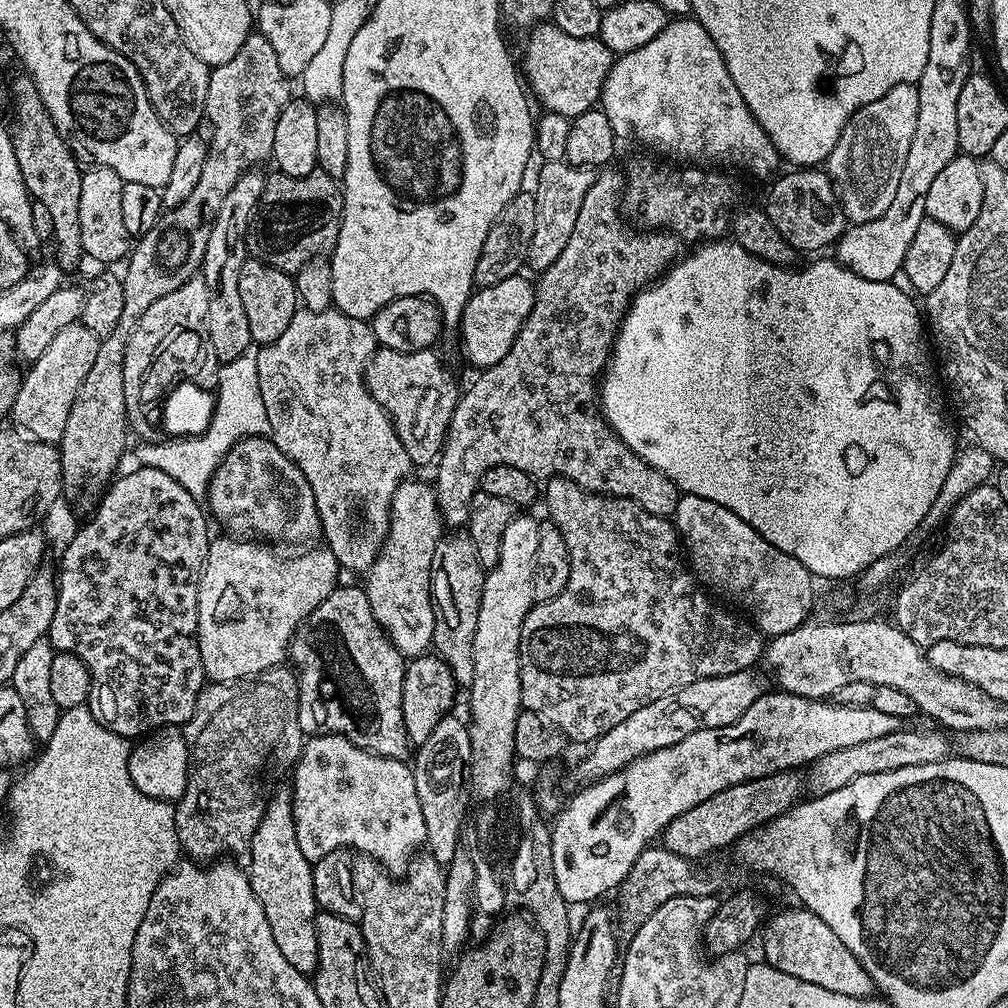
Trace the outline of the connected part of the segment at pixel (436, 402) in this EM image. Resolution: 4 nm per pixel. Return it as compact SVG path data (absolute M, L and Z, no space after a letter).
M377 347L364 367L364 385L368 387L368 393L382 406L382 410L386 410L398 438L402 438L402 446L406 446L406 454L416 466L431 465L439 457L448 437L456 401L462 395L434 353L432 350L399 352Z

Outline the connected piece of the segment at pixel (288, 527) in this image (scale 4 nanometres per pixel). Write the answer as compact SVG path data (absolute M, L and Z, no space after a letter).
M248 436L239 440L233 448L224 455L224 461L218 465L208 484L206 508L211 519L225 524L227 531L232 534L251 534L264 542L281 540L284 544L304 544L321 535L320 515L316 509L314 490L310 490L310 482L302 470L298 470L296 463L282 450L278 450L276 443L268 436Z

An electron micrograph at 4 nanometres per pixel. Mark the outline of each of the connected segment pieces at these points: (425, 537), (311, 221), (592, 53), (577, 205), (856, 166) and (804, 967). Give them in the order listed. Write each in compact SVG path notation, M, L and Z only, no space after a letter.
M405 480L391 498L388 537L369 568L364 589L370 608L391 642L407 659L425 655L433 640L436 612L432 604L432 566L444 523L431 483Z
M273 171L264 182L262 198L256 204L256 215L248 230L248 255L263 264L274 266L283 272L294 274L306 266L315 256L327 257L338 242L338 234L344 217L344 189L330 174L322 171L305 176L287 176Z
M551 22L535 25L527 36L528 45L524 48L522 76L531 95L535 99L537 96L545 104L543 107L547 111L557 112L569 118L595 109L604 79L612 69L614 53L595 36L570 38L570 34L558 30L558 26Z
M544 160L540 165L540 173L536 176L534 195L538 206L538 218L534 218L534 238L530 238L527 267L543 270L566 250L566 242L574 230L574 222L578 222L578 210L582 210L582 198L586 198L586 190L590 190L594 179L591 167L580 167L561 160Z
M899 84L886 90L882 98L874 98L874 102L857 108L856 113L846 122L838 142L834 142L834 150L830 150L826 161L828 179L836 188L836 197L840 200L845 221L861 224L886 214L894 194L898 191L898 178L902 178L902 166L906 163L910 142L914 142L916 127L918 127L918 90L915 84Z
M798 906L784 908L773 916L771 913L763 925L762 940L763 936L763 959L770 966L782 970L782 974L794 974L794 978L802 978L802 982L814 982L814 986L834 990L834 994L850 994L854 998L873 995L874 985L870 974L866 974L858 958L846 950L846 942L841 942L835 928L831 928L819 912Z

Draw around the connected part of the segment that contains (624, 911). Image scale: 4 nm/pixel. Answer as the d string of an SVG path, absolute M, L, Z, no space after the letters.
M649 846L638 856L630 873L618 889L618 924L625 935L632 935L641 928L642 924L658 910L659 906L668 902L672 897L692 896L708 897L720 894L728 884L724 869L718 866L706 866L702 870L693 861L684 856L674 854L663 846Z

